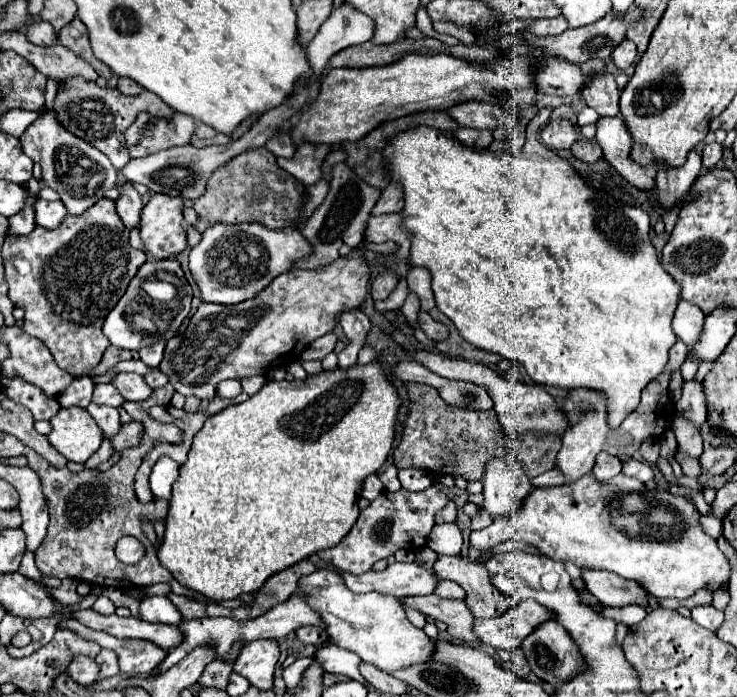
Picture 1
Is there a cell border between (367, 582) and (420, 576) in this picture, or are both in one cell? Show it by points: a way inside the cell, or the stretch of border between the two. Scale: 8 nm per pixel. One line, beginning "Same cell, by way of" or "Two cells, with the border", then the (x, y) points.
Same cell, by way of (394, 577)

